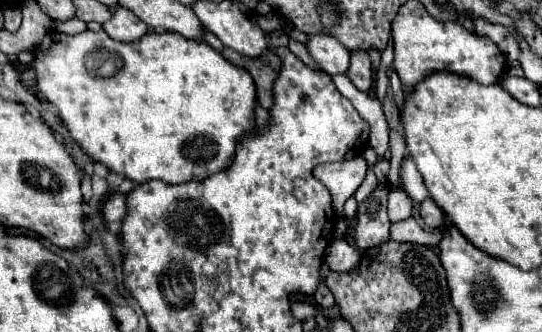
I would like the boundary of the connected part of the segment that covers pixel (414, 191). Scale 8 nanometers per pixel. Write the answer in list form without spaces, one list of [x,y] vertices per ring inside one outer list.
[[[406,161],[404,169],[402,169],[402,177],[404,177],[404,189],[408,191],[408,195],[416,201],[422,203],[426,197],[430,197],[428,189],[424,187],[424,179],[416,169],[414,161]]]

